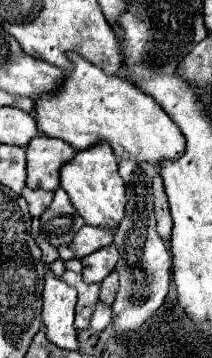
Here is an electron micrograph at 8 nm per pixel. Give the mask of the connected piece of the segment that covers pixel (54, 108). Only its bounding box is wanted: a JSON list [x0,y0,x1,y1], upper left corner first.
[34,53,186,167]

